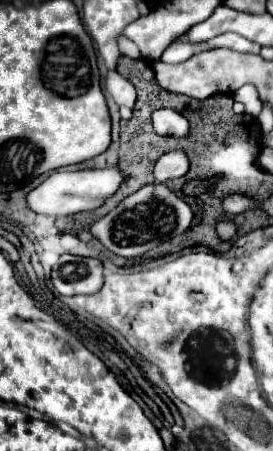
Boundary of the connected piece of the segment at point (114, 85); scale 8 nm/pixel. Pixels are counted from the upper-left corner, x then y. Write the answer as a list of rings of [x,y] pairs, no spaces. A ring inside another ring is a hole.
[[[109,72],[107,80],[105,80],[105,86],[119,106],[127,106],[127,108],[135,106],[137,91],[133,84],[129,80],[125,80],[121,74]]]

